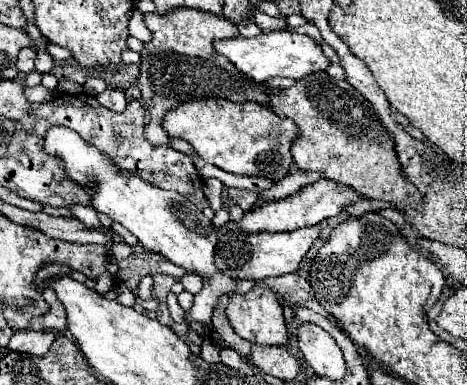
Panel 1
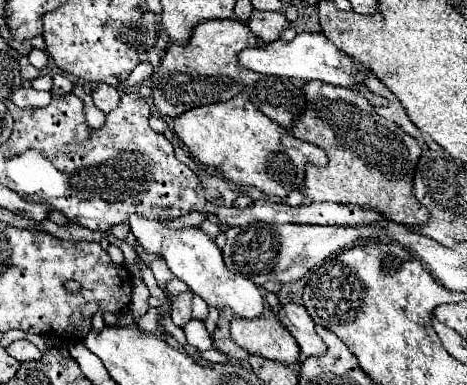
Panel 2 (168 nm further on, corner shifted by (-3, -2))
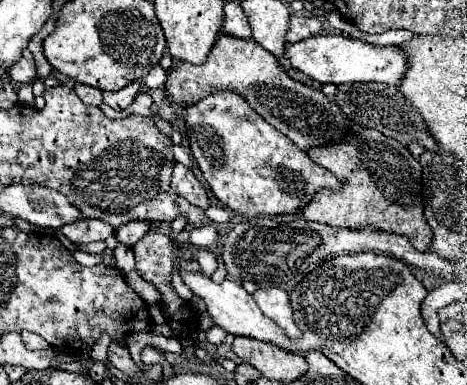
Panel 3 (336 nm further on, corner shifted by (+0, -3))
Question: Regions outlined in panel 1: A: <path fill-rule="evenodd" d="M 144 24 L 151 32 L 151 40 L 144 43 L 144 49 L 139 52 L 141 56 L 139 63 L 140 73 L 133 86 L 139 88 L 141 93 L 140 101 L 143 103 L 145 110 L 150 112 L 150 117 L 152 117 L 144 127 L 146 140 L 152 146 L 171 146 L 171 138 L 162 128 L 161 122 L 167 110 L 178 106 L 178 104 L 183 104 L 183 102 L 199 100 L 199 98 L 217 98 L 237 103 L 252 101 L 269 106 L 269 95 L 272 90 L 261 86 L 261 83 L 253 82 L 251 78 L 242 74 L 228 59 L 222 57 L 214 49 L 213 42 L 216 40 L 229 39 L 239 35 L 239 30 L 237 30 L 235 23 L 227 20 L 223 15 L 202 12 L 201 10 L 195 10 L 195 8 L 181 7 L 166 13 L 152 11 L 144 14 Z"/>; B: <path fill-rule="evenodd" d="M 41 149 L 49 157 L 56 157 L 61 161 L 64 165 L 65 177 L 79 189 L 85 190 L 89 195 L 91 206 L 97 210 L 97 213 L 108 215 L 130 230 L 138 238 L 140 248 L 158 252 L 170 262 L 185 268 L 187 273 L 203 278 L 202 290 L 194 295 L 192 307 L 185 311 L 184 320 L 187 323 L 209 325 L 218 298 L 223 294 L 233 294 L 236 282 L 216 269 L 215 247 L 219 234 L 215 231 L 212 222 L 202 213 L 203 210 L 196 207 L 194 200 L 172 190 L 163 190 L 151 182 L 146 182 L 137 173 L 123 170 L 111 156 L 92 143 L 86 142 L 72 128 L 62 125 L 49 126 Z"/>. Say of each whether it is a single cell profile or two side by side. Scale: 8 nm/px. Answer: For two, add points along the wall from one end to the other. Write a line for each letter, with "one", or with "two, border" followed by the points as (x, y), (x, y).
A: one
B: one

